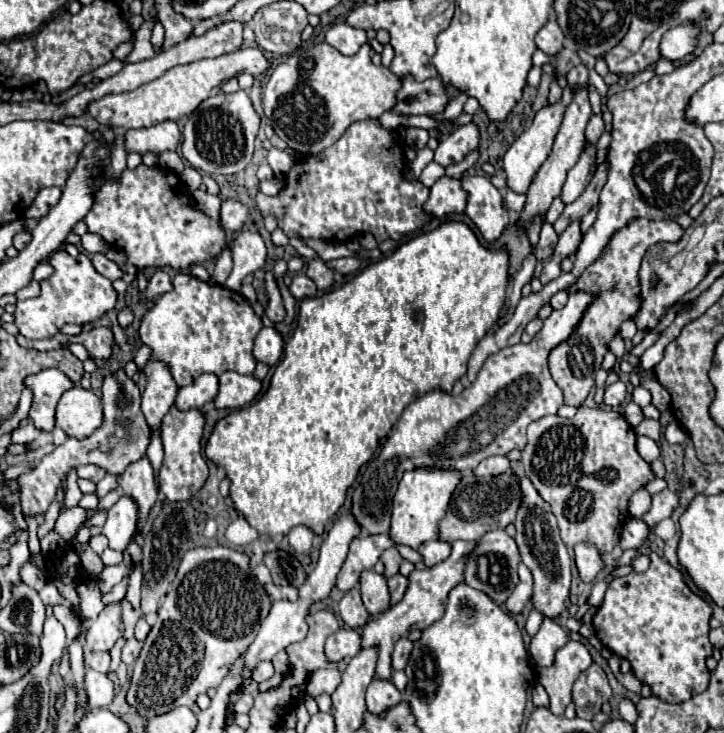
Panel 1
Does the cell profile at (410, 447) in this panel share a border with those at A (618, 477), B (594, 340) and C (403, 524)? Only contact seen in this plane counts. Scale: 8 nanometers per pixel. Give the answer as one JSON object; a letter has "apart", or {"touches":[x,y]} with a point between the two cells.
{"A":{"touches":[530,423]},"B":{"touches":[568,340]},"C":{"touches":[402,477]}}

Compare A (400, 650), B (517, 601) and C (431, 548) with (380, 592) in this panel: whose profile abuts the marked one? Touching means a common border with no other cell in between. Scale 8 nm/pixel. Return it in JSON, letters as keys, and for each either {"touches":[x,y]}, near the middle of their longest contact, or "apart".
{"A":"apart","B":"apart","C":"apart"}

